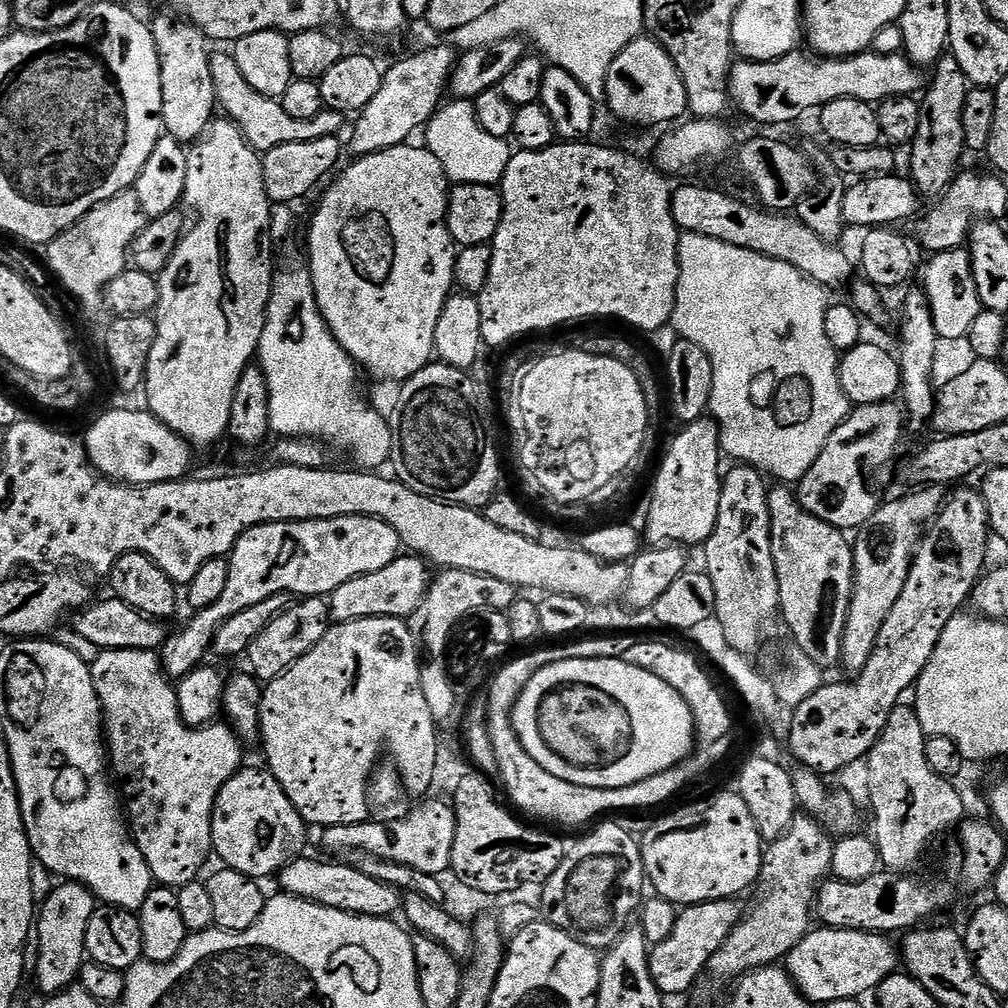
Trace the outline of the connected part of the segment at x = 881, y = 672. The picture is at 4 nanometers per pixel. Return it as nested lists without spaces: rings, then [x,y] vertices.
[[[968,486],[957,487],[957,492],[945,499],[940,515],[932,521],[921,539],[912,557],[912,569],[906,578],[906,586],[902,586],[902,594],[898,594],[898,602],[894,602],[894,610],[890,610],[890,618],[886,618],[882,634],[878,634],[878,642],[863,672],[853,679],[856,680],[853,684],[824,682],[794,709],[792,729],[788,732],[786,743],[797,765],[817,774],[829,774],[840,772],[859,760],[861,763],[878,742],[882,730],[886,730],[886,722],[890,722],[890,714],[903,701],[900,699],[904,691],[907,688],[909,691],[920,679],[930,654],[934,654],[934,646],[938,646],[938,638],[942,638],[942,630],[946,630],[946,622],[958,615],[963,604],[969,603],[972,589],[985,571],[984,559],[988,556],[990,525],[983,495],[977,489],[975,492],[972,488],[964,487]]]

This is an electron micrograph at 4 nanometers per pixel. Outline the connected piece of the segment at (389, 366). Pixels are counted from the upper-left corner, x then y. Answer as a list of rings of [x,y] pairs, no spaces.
[[[411,143],[399,144],[390,150],[353,159],[352,165],[327,185],[328,193],[320,200],[316,213],[312,216],[312,225],[308,228],[308,260],[306,267],[312,274],[312,285],[318,302],[318,310],[334,338],[346,350],[351,360],[355,360],[361,369],[364,368],[376,380],[397,380],[403,382],[418,374],[428,364],[433,363],[436,347],[434,346],[434,326],[442,314],[444,304],[454,291],[454,266],[456,265],[457,245],[448,229],[448,193],[450,181],[442,162],[430,154],[423,146],[412,148]]]

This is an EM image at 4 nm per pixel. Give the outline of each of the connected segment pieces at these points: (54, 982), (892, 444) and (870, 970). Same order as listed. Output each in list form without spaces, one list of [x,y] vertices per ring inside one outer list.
[[[64,882],[53,887],[52,893],[43,900],[38,908],[38,919],[34,924],[34,944],[40,947],[36,956],[36,984],[44,991],[45,997],[54,996],[57,992],[65,991],[77,983],[80,969],[86,963],[86,926],[90,926],[90,918],[96,913],[98,901],[85,884]]]
[[[896,402],[862,404],[853,407],[848,417],[830,434],[822,454],[807,474],[795,485],[794,495],[814,518],[822,518],[841,530],[859,530],[868,523],[882,503],[880,475],[896,456],[900,431],[905,431],[906,416]]]
[[[817,927],[808,932],[786,958],[786,971],[796,988],[814,1006],[826,1006],[839,1000],[859,1001],[860,996],[875,993],[887,976],[898,968],[898,948],[887,935],[841,928]]]

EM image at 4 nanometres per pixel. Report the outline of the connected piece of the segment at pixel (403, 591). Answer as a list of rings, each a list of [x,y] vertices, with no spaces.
[[[401,554],[397,556],[390,566],[382,566],[382,570],[374,570],[374,574],[362,574],[358,578],[350,578],[350,582],[342,582],[338,590],[330,593],[330,616],[337,624],[354,622],[362,618],[398,618],[404,620],[410,618],[418,610],[423,602],[424,595],[428,592],[430,575],[429,565],[421,557],[415,554]]]

